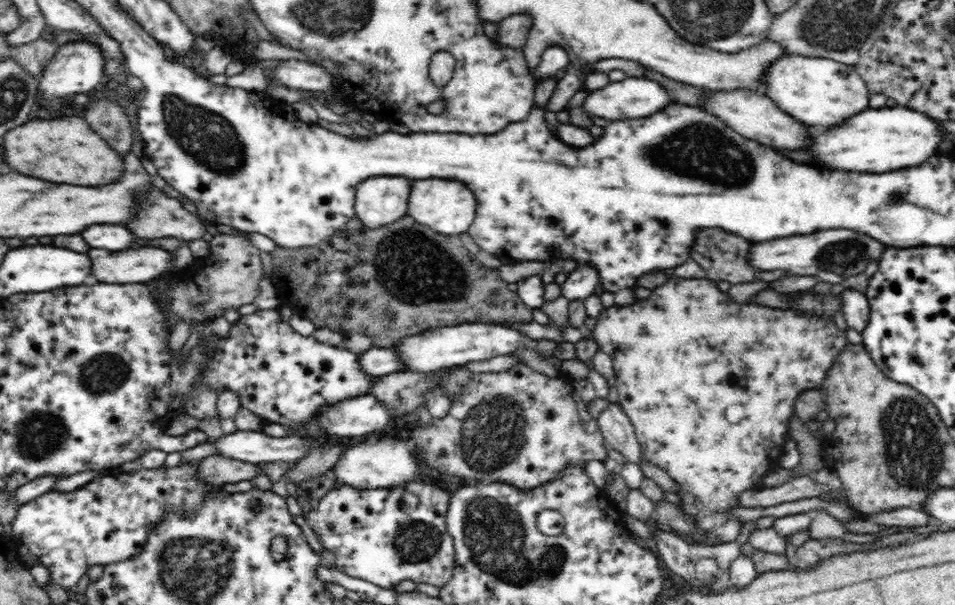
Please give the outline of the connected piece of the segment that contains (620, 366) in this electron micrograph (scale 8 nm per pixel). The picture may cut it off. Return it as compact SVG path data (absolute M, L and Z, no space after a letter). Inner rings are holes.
M670 276L666 282L655 289L645 299L637 299L627 306L614 305L604 308L596 319L593 339L598 343L599 350L610 356L616 377L615 386L619 394L619 402L625 415L632 421L640 445L641 460L648 462L655 468L660 468L668 473L670 479L676 480L680 490L676 492L681 498L678 505L684 515L692 517L696 523L702 540L697 542L702 545L721 545L736 540L743 523L730 513L730 509L740 506L737 496L746 489L760 486L761 476L778 466L778 456L789 436L790 418L794 413L794 402L800 392L814 390L827 378L828 371L838 358L840 352L847 346L845 332L836 327L832 319L817 318L817 315L805 314L793 309L778 310L778 308L750 306L750 303L732 302L728 304L728 293L718 289L715 281L710 279L686 279Z

